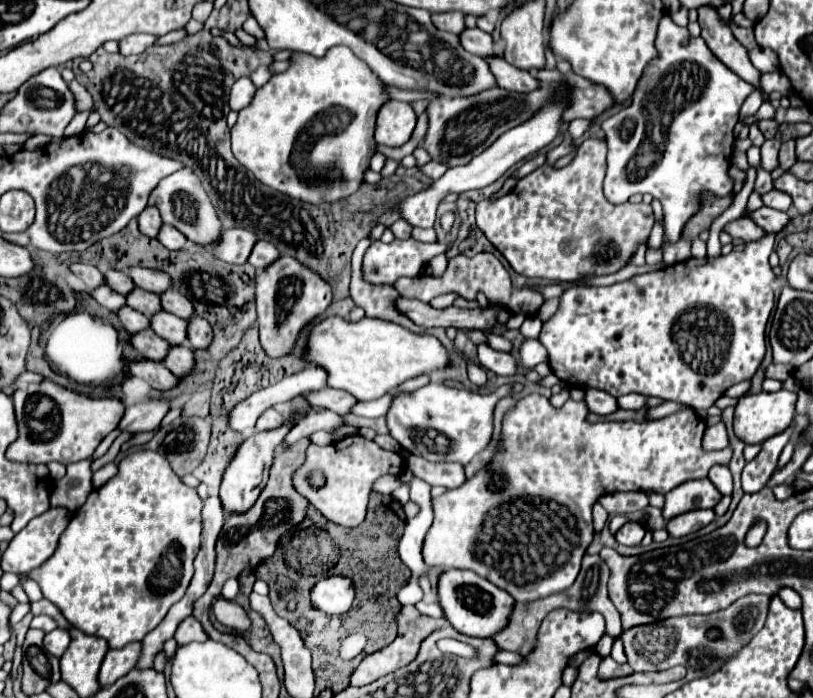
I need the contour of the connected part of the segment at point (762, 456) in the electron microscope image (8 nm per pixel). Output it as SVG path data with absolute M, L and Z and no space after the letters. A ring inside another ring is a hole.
M789 427L785 433L779 433L777 437L771 437L769 441L765 441L761 453L745 465L743 475L741 475L741 485L743 485L745 493L757 493L767 485L773 471L777 469L777 459L781 455L783 447L787 445L791 433L793 433L793 427Z

